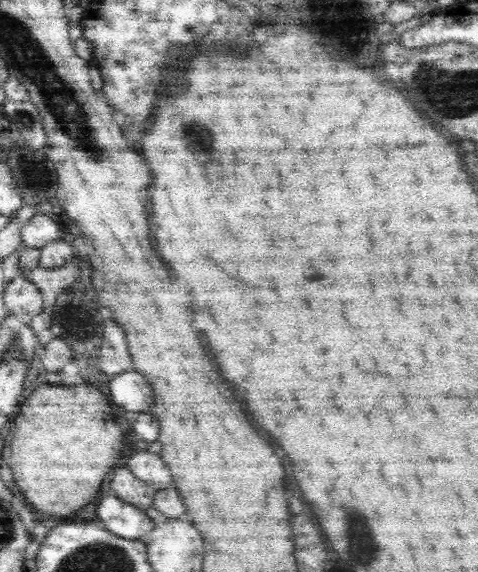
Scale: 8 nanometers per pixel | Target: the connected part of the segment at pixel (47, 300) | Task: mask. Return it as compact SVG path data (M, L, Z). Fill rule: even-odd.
M74 258L61 269L49 270L39 266L33 270L19 270L19 275L37 288L43 297L41 312L30 323L37 338L41 337L43 329L47 329L51 325L50 318L57 299L68 286L73 286L75 279L79 277L79 271L79 263Z

